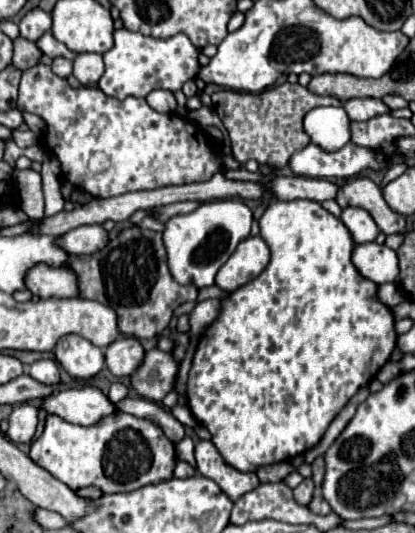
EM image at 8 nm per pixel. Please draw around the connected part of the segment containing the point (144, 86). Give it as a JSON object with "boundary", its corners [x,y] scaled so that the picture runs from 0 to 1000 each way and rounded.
{"boundary":[[[304,53],[275,60],[275,90],[251,101],[255,135],[236,154],[236,165],[270,184],[299,188],[308,180],[357,180],[366,169],[410,169],[424,173],[443,154],[472,146],[477,120],[477,90],[443,68],[424,64],[400,75],[376,75],[342,68],[333,60],[313,60]]]}

